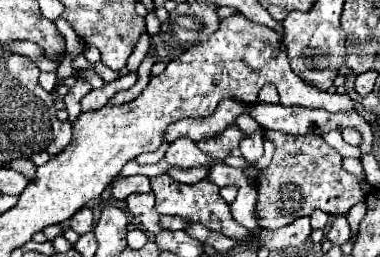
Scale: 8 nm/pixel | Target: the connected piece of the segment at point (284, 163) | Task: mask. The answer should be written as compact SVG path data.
M268 131L264 137L276 145L272 163L264 169L264 181L258 181L258 205L256 213L262 217L260 227L278 229L298 217L310 215L314 209L324 213L342 215L352 205L364 201L364 193L354 175L346 173L340 165L342 157L322 137L314 135L286 135L280 131Z

